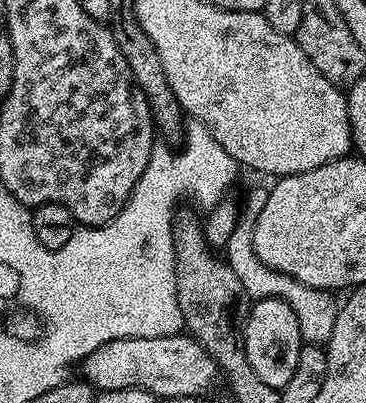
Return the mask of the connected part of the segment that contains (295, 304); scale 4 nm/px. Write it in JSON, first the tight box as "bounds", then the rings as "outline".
{"bounds":[230,231,338,347],"outline":[[[237,231],[232,237],[230,252],[232,252],[231,267],[242,282],[244,290],[248,292],[249,298],[277,297],[282,299],[282,303],[286,303],[286,307],[290,307],[290,311],[298,315],[301,342],[321,347],[327,346],[330,335],[334,331],[334,319],[338,308],[338,301],[332,298],[335,296],[329,290],[311,289],[298,283],[298,279],[290,275],[268,269],[266,263],[262,263],[262,259],[258,259],[254,251],[251,232]]]}

